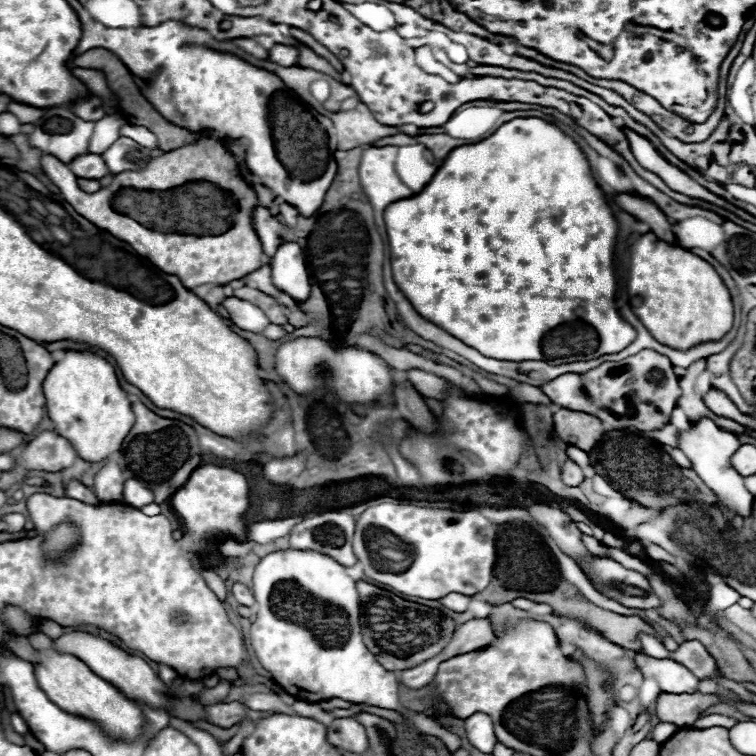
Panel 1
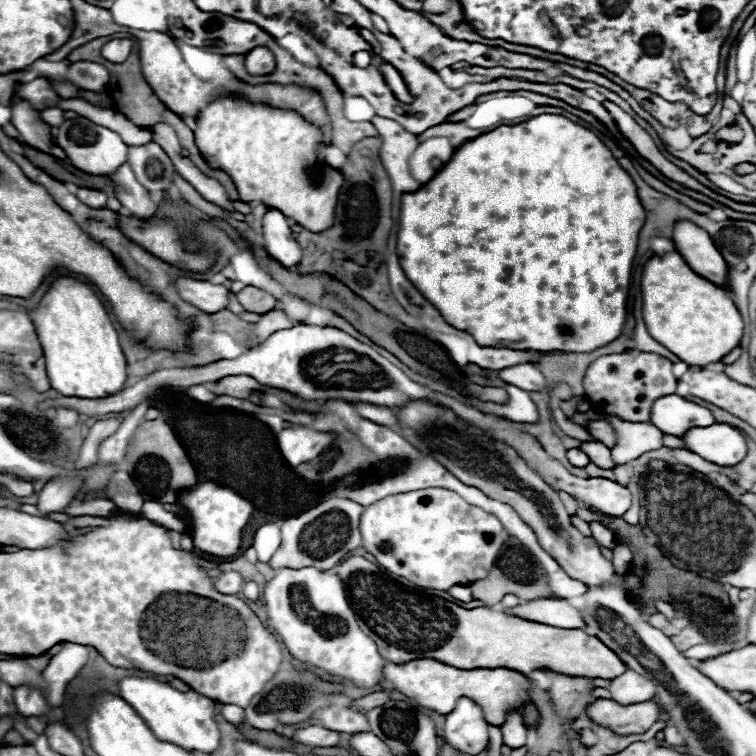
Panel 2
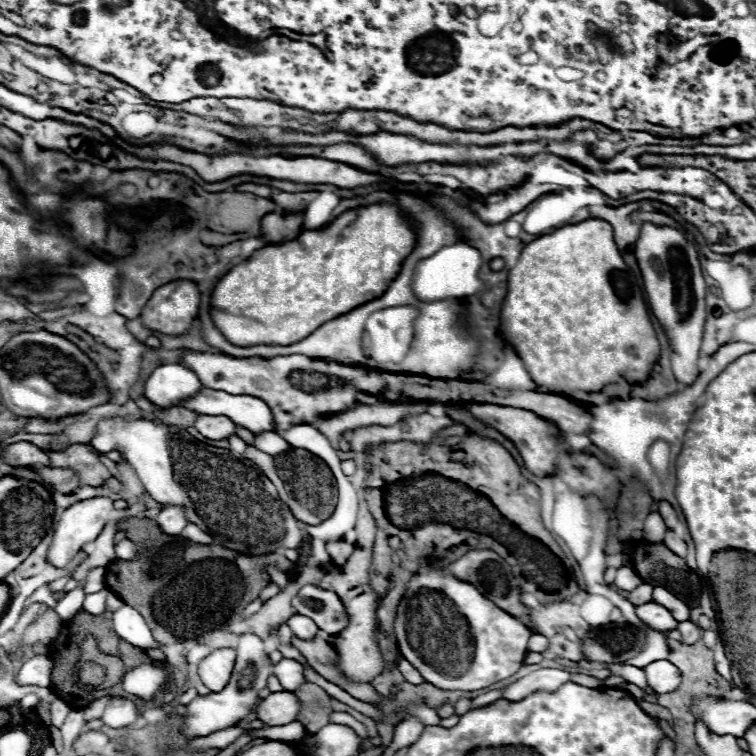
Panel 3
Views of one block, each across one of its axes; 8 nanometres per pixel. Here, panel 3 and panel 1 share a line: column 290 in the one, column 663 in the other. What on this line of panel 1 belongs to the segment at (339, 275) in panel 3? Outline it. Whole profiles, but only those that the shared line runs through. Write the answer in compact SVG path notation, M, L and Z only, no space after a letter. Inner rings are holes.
M652 232L642 234L630 248L628 298L630 308L650 334L676 350L688 350L698 342L718 340L734 322L730 292L714 266L678 244L656 238Z

